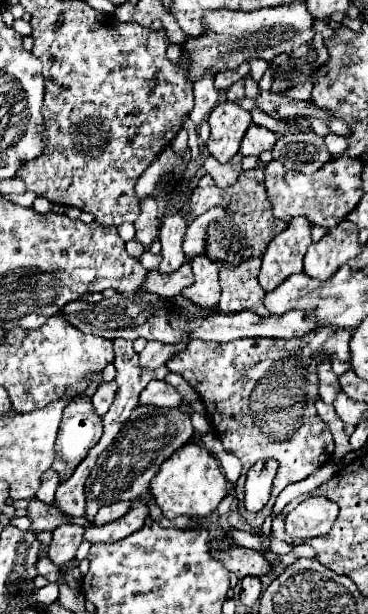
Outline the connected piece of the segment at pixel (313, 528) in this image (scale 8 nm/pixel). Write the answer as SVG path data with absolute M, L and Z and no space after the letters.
M307 497L285 519L285 531L293 539L311 539L325 535L335 519L339 507L325 497Z

